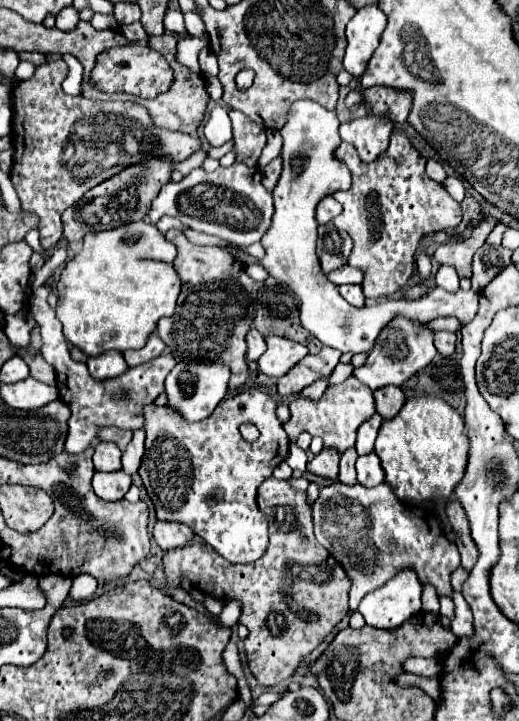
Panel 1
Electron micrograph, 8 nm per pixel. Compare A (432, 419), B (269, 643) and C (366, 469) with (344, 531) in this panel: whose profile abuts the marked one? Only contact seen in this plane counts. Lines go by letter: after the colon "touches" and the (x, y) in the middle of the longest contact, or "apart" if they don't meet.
A: touches (399, 499)
B: touches (333, 556)
C: touches (370, 487)

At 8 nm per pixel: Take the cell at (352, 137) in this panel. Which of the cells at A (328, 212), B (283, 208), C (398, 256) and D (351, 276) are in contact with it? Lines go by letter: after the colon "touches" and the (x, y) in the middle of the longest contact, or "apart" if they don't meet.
A: apart
B: touches (338, 133)
C: touches (360, 156)
D: apart

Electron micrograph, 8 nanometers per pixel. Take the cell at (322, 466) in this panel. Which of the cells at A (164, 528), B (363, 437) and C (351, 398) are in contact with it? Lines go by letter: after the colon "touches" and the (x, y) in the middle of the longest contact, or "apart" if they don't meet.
A: apart
B: apart
C: touches (333, 448)

